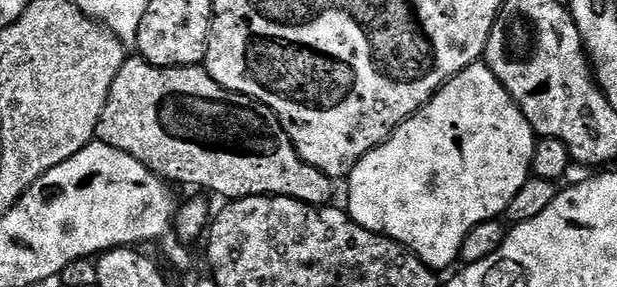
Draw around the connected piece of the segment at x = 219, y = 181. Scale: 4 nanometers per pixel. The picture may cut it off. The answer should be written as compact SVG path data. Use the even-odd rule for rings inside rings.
M141 56L127 57L126 63L120 68L120 72L110 89L108 104L102 113L96 138L97 141L108 144L112 148L116 148L120 152L140 160L140 164L144 164L153 174L158 175L159 178L167 183L183 182L186 186L199 186L202 190L211 190L212 193L226 198L222 200L251 198L257 194L275 194L292 200L300 200L309 206L329 206L335 201L335 183L328 175L316 168L312 168L312 164L308 164L298 155L292 140L288 136L288 132L284 132L284 128L280 124L278 117L272 112L272 108L268 108L264 103L258 102L254 98L237 94L231 90L225 90L223 86L216 84L216 80L212 80L212 76L202 66L153 66L151 62L146 62Z

